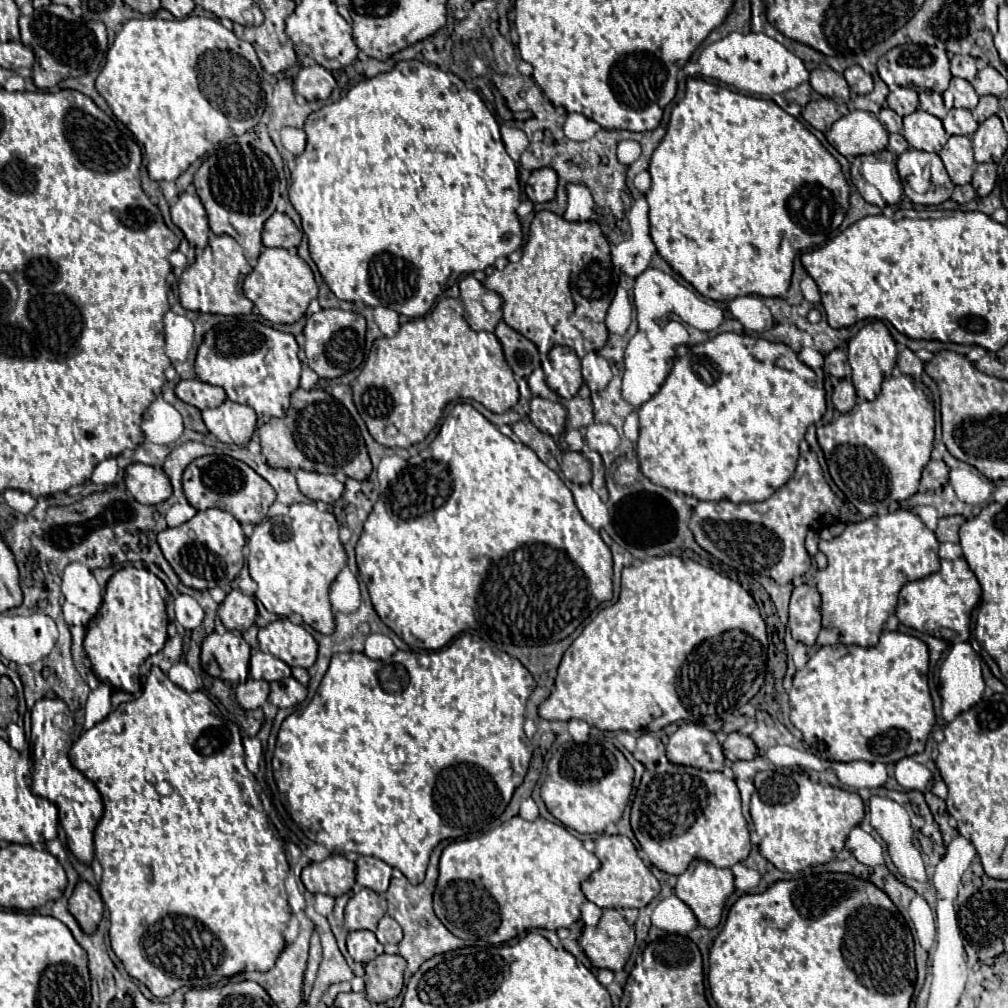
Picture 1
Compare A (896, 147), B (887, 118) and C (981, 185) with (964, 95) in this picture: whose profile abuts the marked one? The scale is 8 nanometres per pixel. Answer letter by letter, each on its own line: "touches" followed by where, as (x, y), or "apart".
A: apart
B: apart
C: apart

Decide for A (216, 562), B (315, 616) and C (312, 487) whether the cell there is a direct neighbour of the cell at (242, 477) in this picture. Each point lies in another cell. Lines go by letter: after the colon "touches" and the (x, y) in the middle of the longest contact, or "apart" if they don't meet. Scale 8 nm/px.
A: touches (224, 511)
B: touches (272, 503)
C: apart

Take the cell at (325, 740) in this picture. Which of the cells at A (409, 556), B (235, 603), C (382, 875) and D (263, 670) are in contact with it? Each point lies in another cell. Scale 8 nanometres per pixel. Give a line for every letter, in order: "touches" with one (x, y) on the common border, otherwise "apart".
A: touches (459, 635)
B: apart
C: touches (376, 857)
D: apart

